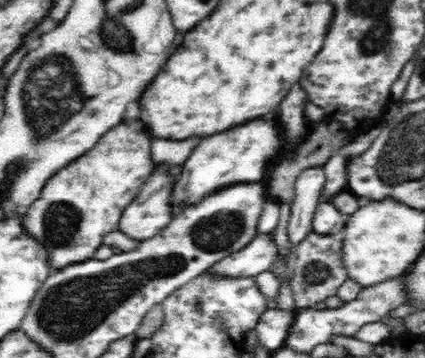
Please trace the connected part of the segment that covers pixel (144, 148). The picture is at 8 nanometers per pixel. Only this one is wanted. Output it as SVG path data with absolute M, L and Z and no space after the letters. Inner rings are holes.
M138 119L109 130L93 149L89 149L84 156L71 161L68 166L49 178L41 190L40 198L34 201L27 214L23 215L20 222L23 232L43 247L47 254L47 265L52 271L61 272L68 266L94 259L94 253L104 244L105 237L119 230L119 220L126 206L137 197L155 168L151 157L150 138L146 138L146 134L142 132L143 125L140 126Z

